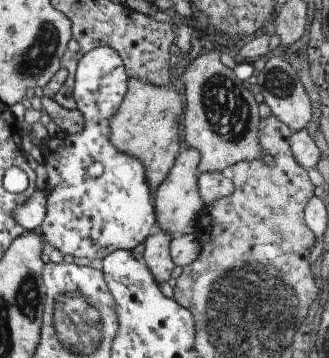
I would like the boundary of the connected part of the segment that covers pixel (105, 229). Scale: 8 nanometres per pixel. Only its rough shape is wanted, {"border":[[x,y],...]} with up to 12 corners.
{"border":[[84,53],[76,134],[40,147],[42,240],[102,260],[156,225],[138,158],[108,142],[120,57]]}

